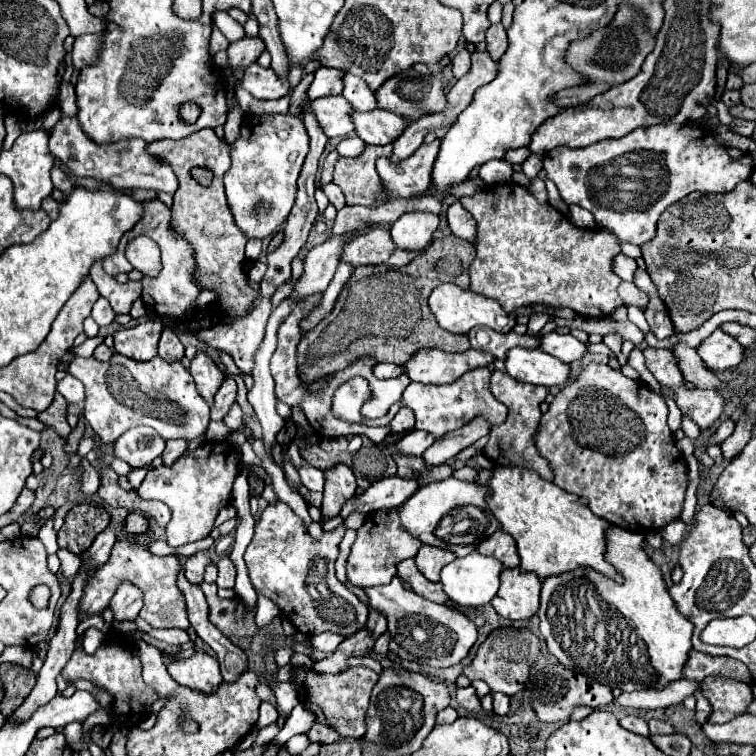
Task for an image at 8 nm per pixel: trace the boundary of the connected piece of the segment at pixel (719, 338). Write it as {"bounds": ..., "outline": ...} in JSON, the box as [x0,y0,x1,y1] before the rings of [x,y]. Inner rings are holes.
{"bounds":[697,329,745,371],"outline":[[[715,329],[697,349],[703,363],[711,371],[723,371],[729,367],[737,367],[743,361],[745,347],[737,343],[735,337],[727,335],[721,329]]]}

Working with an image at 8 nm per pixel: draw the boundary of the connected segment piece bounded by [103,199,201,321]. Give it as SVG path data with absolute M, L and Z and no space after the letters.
M155 199L155 201L143 201L143 217L141 217L141 221L131 231L127 231L123 235L117 251L103 261L103 271L109 277L115 277L119 273L129 273L133 267L125 259L125 247L127 247L127 243L131 239L135 239L139 235L147 235L147 237L151 237L159 245L159 249L161 249L161 263L163 263L163 269L161 269L159 277L141 281L143 283L143 295L141 295L141 299L159 317L167 317L167 319L179 321L179 319L183 319L185 315L189 315L193 311L197 295L201 293L201 287L193 279L195 267L197 267L195 259L193 259L193 249L189 247L189 241L183 235L179 235L179 233L175 233L171 229L171 211L169 211L169 207L163 201L159 201L159 199Z

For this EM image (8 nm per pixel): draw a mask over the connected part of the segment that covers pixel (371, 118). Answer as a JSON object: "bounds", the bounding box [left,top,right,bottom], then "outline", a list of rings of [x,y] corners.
{"bounds":[353,109,407,145],"outline":[[[385,109],[375,111],[353,111],[353,121],[357,127],[357,135],[367,145],[389,145],[393,143],[407,127],[407,119],[393,115]]]}

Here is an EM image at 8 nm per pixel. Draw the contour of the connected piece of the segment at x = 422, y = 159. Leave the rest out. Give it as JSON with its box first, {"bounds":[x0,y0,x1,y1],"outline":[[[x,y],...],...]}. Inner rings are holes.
{"bounds":[375,137,441,199],"outline":[[[437,137],[433,143],[421,145],[411,157],[395,165],[391,165],[389,159],[385,157],[377,159],[375,167],[385,183],[385,189],[389,191],[389,199],[391,197],[405,197],[405,199],[419,197],[427,191],[427,187],[431,185],[431,171],[437,159],[439,143],[441,139]]]}

